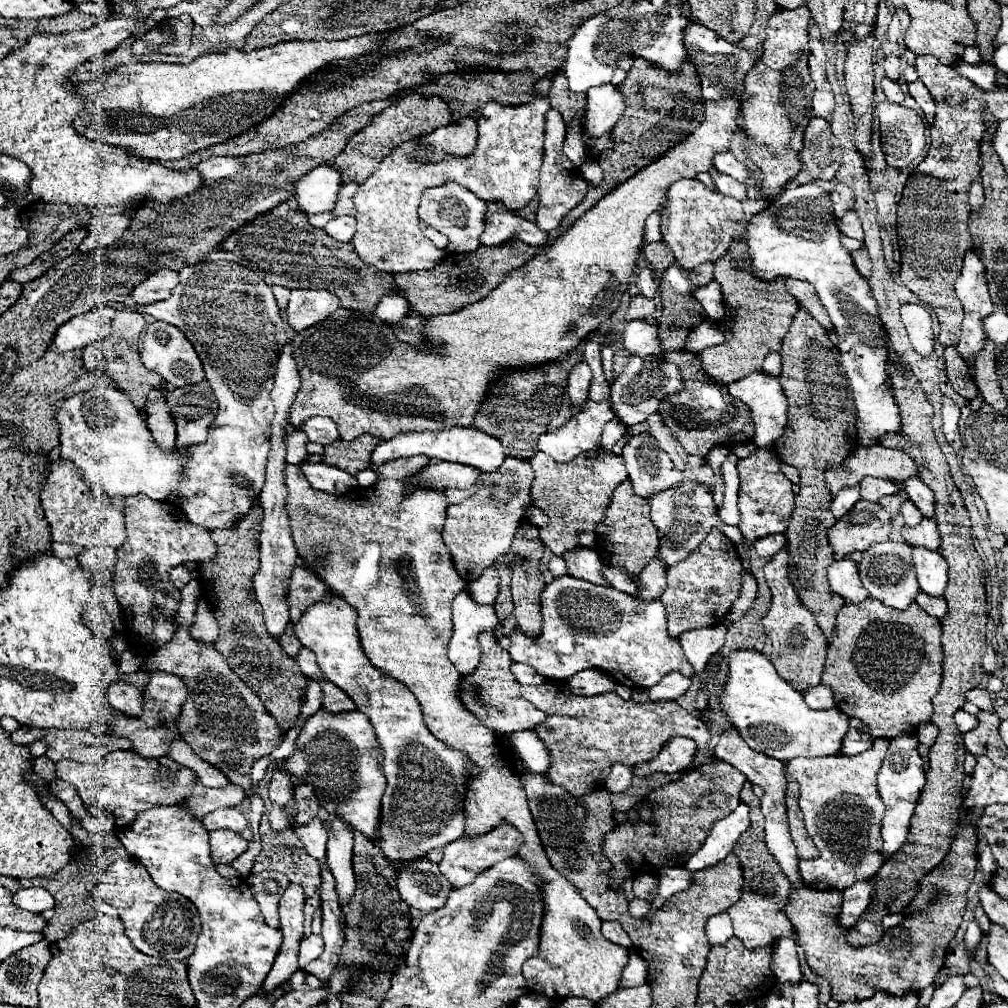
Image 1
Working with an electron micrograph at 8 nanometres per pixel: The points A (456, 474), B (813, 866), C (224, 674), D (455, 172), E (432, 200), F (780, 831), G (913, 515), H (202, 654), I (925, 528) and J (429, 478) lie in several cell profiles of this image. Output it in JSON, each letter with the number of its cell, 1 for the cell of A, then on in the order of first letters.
{"A":1,"B":2,"C":3,"D":4,"E":5,"F":6,"G":7,"H":3,"I":8,"J":1}

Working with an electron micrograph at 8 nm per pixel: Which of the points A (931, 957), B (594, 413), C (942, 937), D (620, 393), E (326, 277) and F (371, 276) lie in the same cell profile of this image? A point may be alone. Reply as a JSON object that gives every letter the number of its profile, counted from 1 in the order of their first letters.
{"A":1,"B":2,"C":1,"D":3,"E":4,"F":4}

